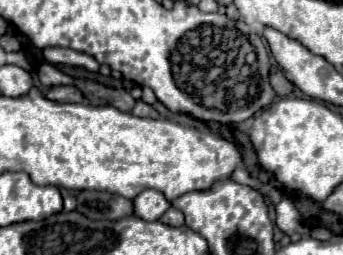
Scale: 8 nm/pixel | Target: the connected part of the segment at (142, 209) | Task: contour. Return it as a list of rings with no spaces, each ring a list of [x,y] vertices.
[[[142,190],[134,200],[134,214],[142,220],[158,220],[168,208],[170,208],[170,202],[164,198],[162,192],[158,190]]]

